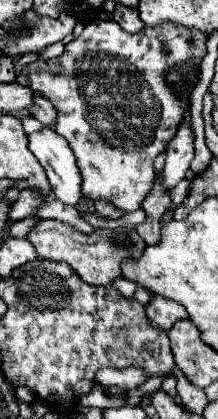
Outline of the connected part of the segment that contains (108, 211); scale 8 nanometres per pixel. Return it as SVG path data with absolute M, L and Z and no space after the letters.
M103 200L95 204L95 210L97 210L99 216L105 216L105 218L119 218L119 216L123 216L123 212L117 212L109 202L103 202Z

